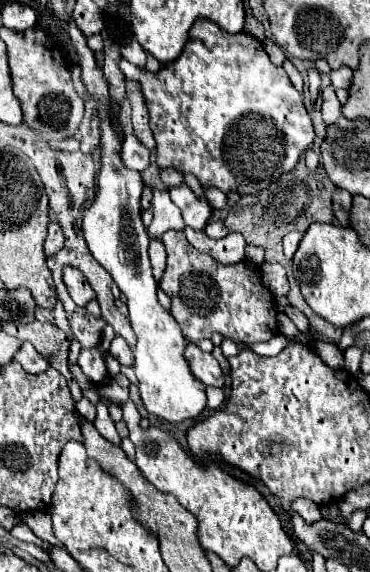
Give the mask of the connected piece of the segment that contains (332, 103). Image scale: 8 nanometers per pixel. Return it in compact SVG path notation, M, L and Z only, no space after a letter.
M333 86L323 88L323 106L321 106L321 112L323 112L323 120L325 120L327 126L335 124L341 118L341 102L337 100Z

